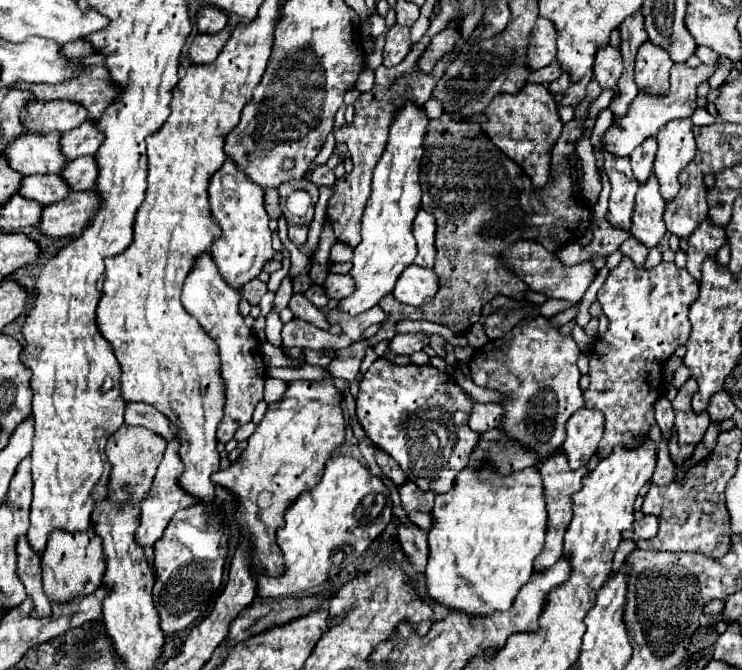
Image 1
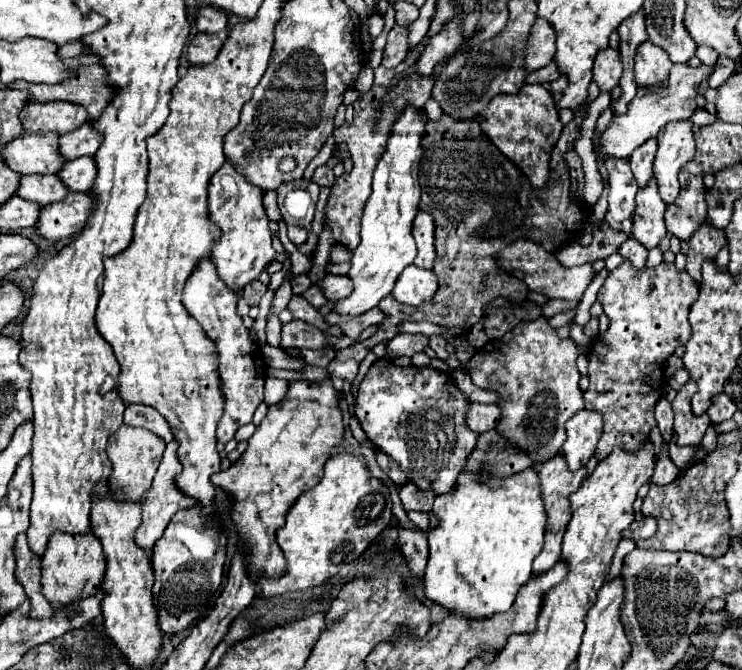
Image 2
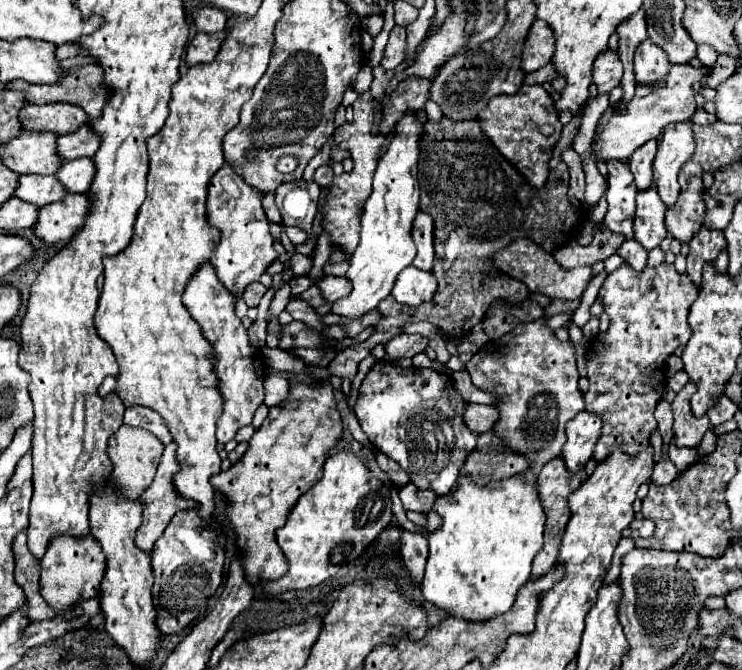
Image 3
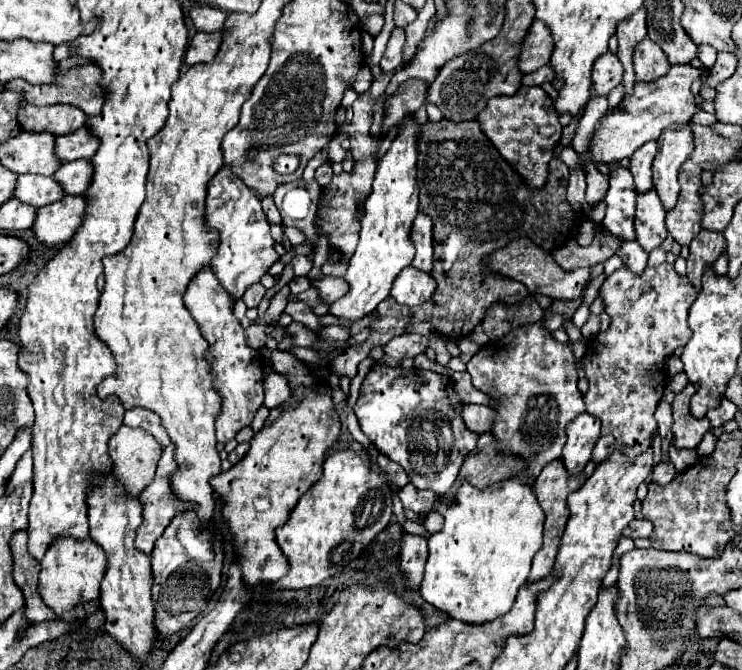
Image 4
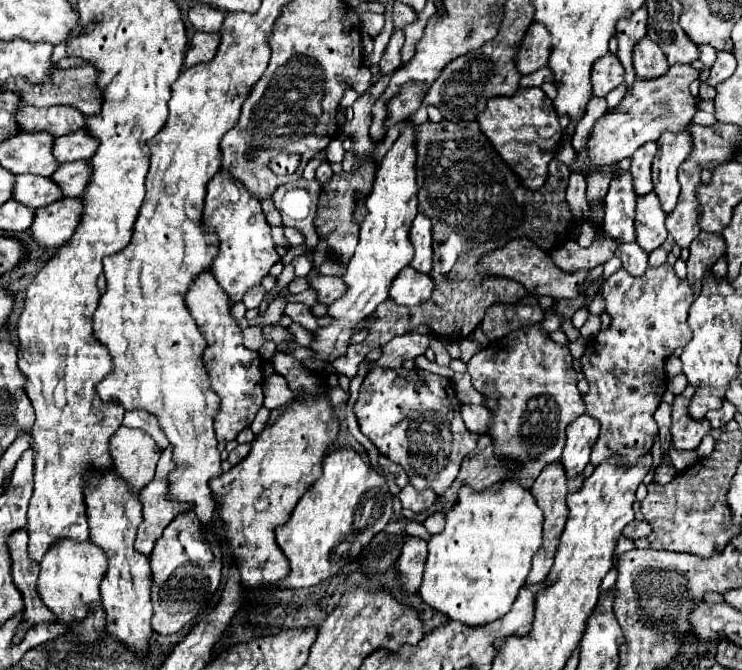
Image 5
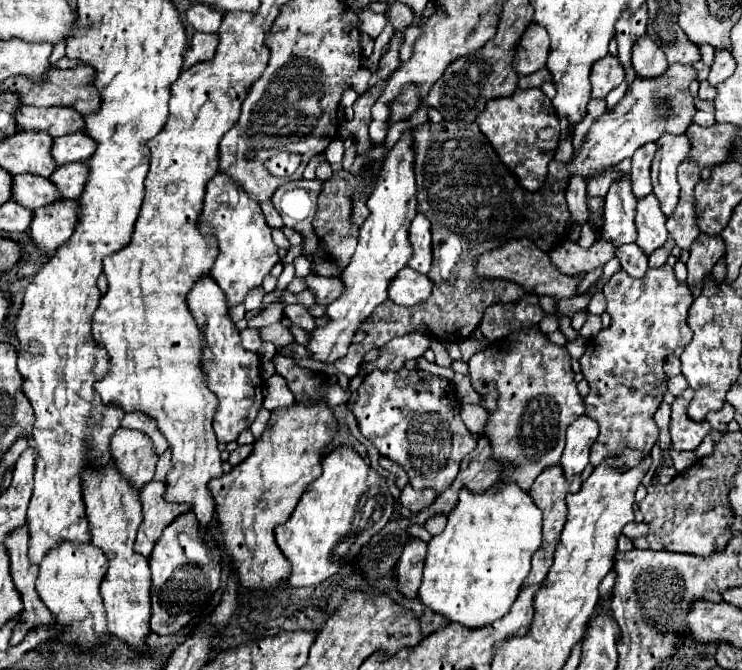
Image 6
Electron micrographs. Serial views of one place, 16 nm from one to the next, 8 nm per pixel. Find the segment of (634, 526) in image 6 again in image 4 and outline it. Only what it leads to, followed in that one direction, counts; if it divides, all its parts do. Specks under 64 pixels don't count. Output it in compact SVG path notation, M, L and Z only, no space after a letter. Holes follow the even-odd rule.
M632 520L632 524L628 524L628 528L624 528L622 532L626 538L648 538L652 534L652 522L648 520Z

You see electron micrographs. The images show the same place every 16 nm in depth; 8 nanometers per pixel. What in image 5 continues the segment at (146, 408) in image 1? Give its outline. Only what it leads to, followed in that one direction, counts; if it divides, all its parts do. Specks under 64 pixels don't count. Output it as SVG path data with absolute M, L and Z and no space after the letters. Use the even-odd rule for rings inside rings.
M144 410L126 412L126 416L124 416L124 420L122 420L122 426L140 428L140 430L144 430L146 434L150 434L152 440L158 444L160 452L164 452L164 450L168 448L168 438L166 438L166 434L160 430L156 416L148 414L148 412L144 412Z

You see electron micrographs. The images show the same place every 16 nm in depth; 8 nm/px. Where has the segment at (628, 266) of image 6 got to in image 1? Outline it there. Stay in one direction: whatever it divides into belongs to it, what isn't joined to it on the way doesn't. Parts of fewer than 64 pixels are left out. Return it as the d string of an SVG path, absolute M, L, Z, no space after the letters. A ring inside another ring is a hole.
M628 238L622 246L620 246L622 256L628 256L636 268L644 266L644 260L648 256L648 250L644 250L644 244L640 244L636 238Z

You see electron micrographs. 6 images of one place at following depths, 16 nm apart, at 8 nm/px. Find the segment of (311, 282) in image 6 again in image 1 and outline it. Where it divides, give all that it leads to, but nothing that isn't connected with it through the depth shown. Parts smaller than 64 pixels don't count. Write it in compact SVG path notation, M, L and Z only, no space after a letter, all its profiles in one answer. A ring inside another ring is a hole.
M328 274L328 278L324 280L322 284L324 292L328 298L344 298L344 296L350 296L352 292L352 276L348 274Z

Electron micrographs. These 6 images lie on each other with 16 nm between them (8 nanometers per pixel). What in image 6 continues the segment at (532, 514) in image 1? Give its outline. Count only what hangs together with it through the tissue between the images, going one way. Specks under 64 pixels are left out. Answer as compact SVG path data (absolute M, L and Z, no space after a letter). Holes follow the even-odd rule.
M496 484L496 486L488 488L482 494L472 494L470 490L464 490L464 492L460 490L460 500L458 500L456 508L448 514L446 520L448 522L446 522L444 532L440 536L434 536L430 540L430 544L428 544L428 554L426 554L426 562L424 562L424 576L422 576L422 584L420 584L420 590L418 590L418 598L420 598L420 602L426 608L430 608L436 614L442 614L448 622L456 622L456 624L460 624L464 628L482 628L482 626L488 626L494 620L498 620L498 618L502 618L502 616L508 614L512 602L516 600L516 596L520 592L522 582L530 574L530 558L532 558L532 554L542 544L542 512L536 508L536 504L532 502L530 494L528 492L520 492L520 488L516 484Z

